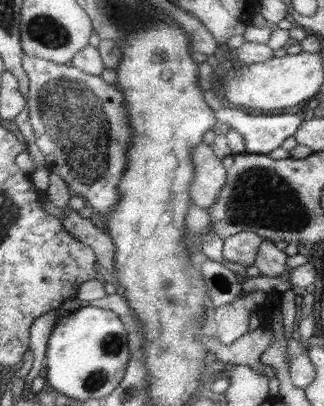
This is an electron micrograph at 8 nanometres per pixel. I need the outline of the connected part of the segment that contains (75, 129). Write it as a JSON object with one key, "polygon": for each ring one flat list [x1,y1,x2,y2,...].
{"polygon":[[21,57,21,68,28,77,27,115,33,129,34,144,44,155,45,167,58,175,67,185,68,191,83,197,86,204,101,215,110,215,112,207,118,203,117,183,125,168,125,150,131,140,129,117,123,106,123,93,99,76,87,75,76,67,57,64,47,59]]}

